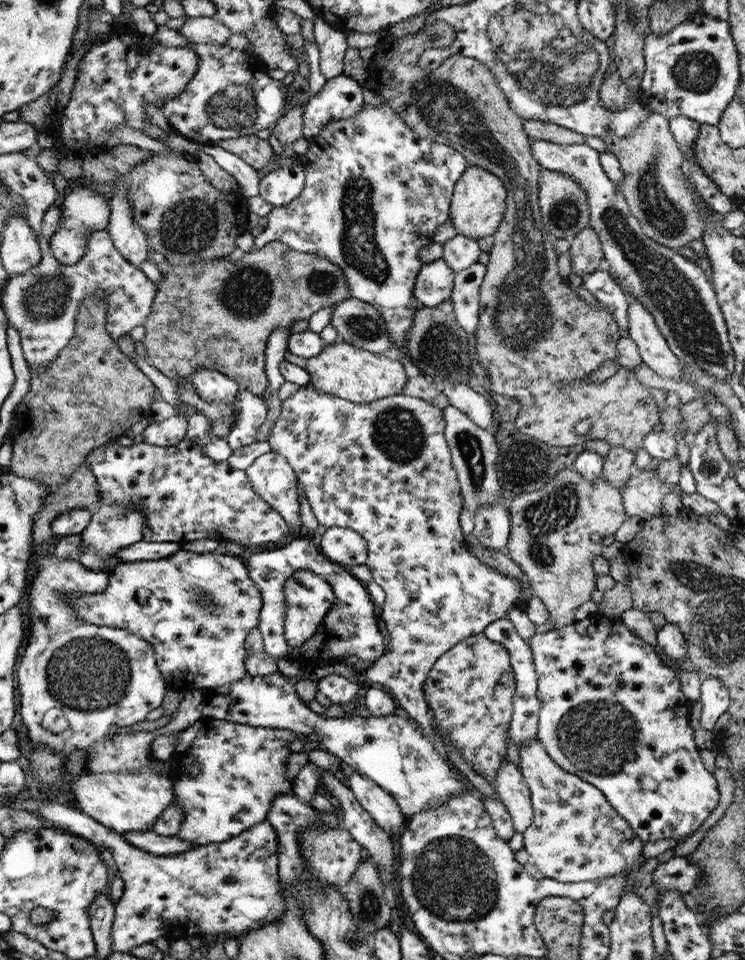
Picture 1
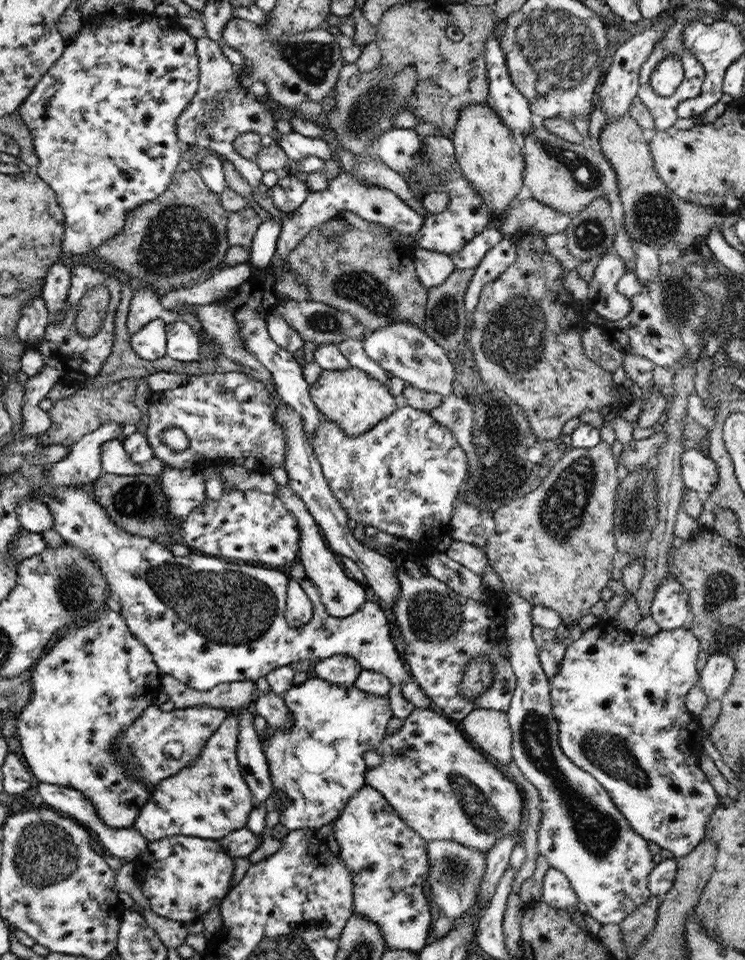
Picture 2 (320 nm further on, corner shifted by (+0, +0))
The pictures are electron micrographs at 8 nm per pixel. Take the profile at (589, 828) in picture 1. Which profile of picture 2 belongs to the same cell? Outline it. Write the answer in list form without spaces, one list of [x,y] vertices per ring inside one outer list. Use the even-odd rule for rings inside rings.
[[[515,592],[506,594],[506,638],[511,650],[511,662],[515,674],[515,691],[507,710],[509,727],[513,734],[511,753],[516,766],[539,792],[542,823],[539,826],[537,850],[548,859],[550,866],[562,871],[573,886],[584,912],[601,924],[620,924],[641,904],[651,892],[648,888],[649,874],[655,867],[648,851],[648,840],[629,825],[628,820],[614,804],[609,792],[589,772],[575,766],[562,752],[559,745],[558,723],[552,712],[551,684],[543,671],[539,650],[533,639],[532,605]]]

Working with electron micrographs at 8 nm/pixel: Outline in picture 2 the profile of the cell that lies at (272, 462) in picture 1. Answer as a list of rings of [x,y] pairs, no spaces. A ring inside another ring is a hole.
[[[278,485],[278,491],[276,491],[274,496],[277,496],[278,500],[285,504],[286,510],[292,512],[294,518],[298,521],[298,528],[302,530],[299,562],[304,566],[306,578],[313,582],[314,586],[318,589],[322,604],[325,605],[329,615],[342,619],[355,615],[363,604],[366,603],[366,592],[360,586],[360,582],[356,582],[356,579],[348,578],[344,574],[340,562],[336,560],[336,556],[328,550],[328,546],[324,546],[324,540],[320,536],[318,524],[314,521],[309,509],[306,508],[305,502],[298,497],[298,494],[294,493],[288,485]]]

